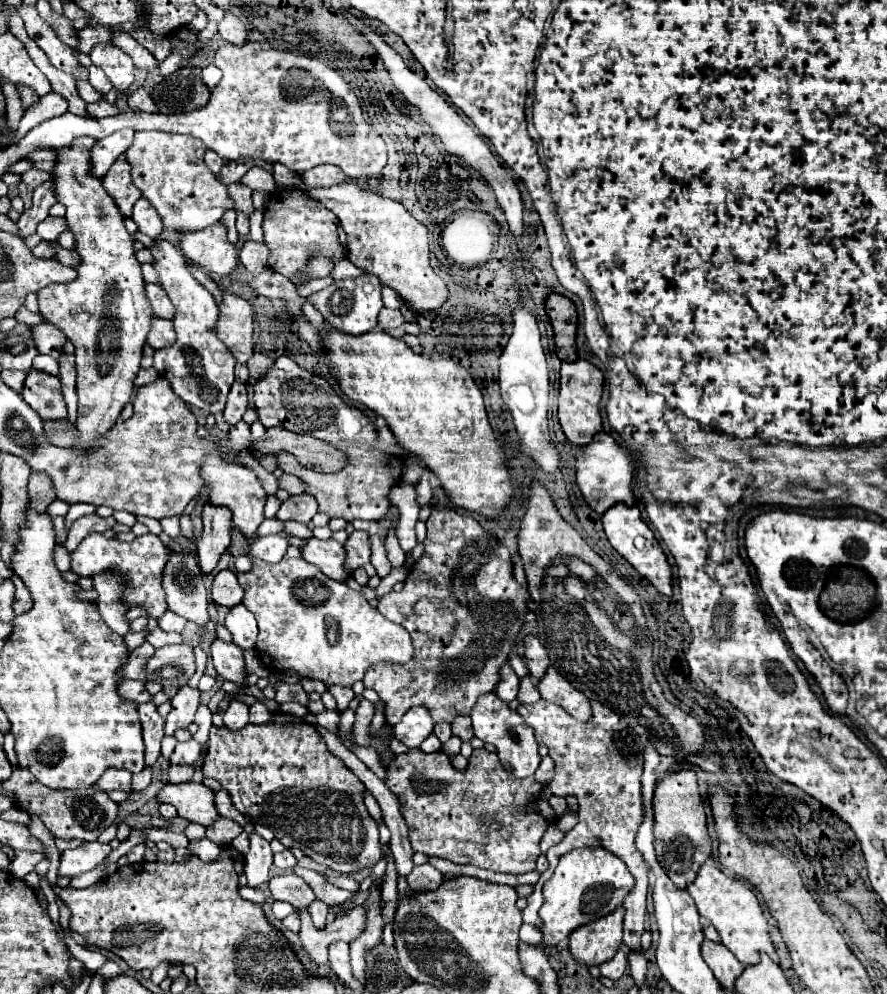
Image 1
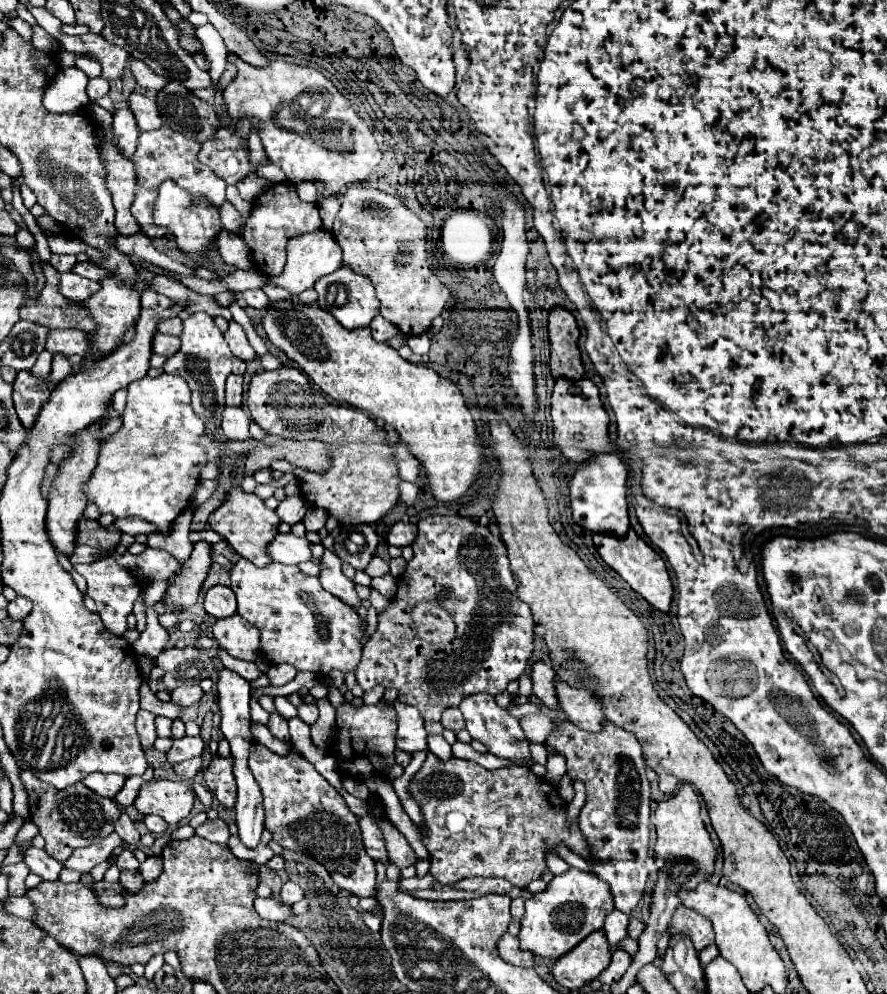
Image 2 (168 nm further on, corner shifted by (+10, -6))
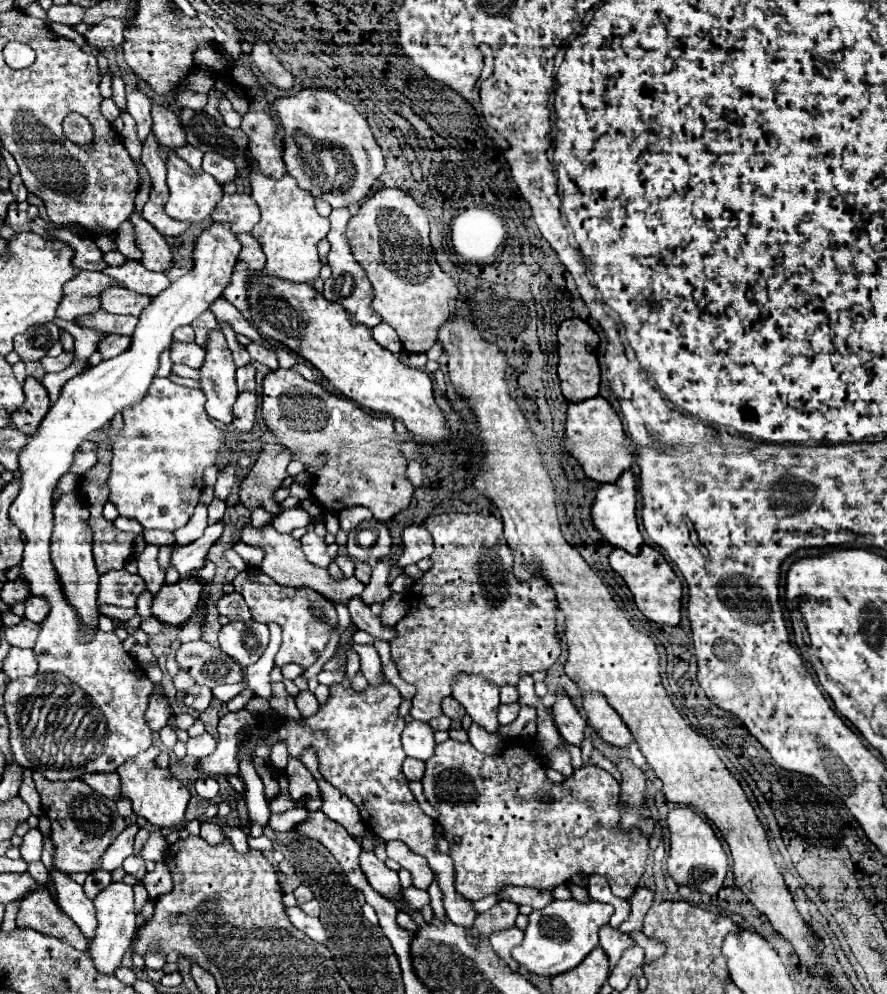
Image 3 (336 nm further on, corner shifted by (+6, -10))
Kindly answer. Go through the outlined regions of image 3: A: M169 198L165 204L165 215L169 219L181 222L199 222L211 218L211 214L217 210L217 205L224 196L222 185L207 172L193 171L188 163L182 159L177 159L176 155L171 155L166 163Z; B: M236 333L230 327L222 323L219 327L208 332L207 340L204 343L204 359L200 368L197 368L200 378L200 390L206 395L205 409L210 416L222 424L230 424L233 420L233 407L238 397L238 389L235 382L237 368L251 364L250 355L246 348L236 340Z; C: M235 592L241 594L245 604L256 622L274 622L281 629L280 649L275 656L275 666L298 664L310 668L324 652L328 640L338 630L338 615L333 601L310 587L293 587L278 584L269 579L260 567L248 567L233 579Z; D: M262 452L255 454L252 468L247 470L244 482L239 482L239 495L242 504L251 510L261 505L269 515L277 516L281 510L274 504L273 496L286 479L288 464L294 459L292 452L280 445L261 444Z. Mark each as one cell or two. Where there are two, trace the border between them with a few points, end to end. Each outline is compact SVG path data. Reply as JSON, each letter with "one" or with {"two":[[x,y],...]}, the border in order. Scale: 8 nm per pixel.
{"A":"one","B":{"two":[[219,327],[225,337],[234,364],[237,367]]},"C":"one","D":"one"}

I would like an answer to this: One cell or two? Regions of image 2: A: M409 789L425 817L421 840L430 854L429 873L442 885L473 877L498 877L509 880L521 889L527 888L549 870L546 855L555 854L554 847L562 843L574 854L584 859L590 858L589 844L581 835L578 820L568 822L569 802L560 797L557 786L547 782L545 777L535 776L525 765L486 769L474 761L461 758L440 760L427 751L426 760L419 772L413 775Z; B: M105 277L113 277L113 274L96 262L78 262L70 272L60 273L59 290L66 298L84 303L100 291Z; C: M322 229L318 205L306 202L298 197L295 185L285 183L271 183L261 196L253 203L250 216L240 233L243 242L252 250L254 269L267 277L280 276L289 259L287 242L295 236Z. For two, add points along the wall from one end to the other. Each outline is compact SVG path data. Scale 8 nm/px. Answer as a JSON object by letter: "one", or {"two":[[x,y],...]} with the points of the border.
{"A":"one","B":{"two":[[70,271],[74,271],[92,280],[100,281]]},"C":"one"}

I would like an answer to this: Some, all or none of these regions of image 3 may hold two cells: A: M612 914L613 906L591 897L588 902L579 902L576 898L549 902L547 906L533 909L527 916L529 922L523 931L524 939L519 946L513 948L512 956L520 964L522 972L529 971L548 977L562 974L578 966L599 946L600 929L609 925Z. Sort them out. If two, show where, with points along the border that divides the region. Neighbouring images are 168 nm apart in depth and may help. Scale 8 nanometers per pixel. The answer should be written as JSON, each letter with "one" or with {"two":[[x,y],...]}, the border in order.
{"A":"one"}

